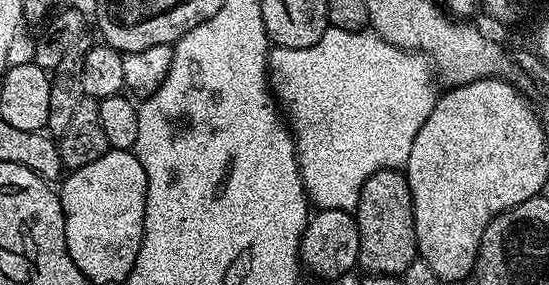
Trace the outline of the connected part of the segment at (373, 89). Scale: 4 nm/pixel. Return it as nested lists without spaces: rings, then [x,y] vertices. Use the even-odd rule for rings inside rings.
[[[328,27],[313,47],[270,50],[267,68],[279,76],[277,101],[287,108],[289,128],[295,138],[297,176],[303,180],[303,193],[315,207],[341,211],[359,202],[359,189],[365,181],[385,167],[403,167],[421,123],[429,119],[437,100],[437,77],[433,66],[422,53],[399,49],[381,39],[374,31],[345,31]]]

